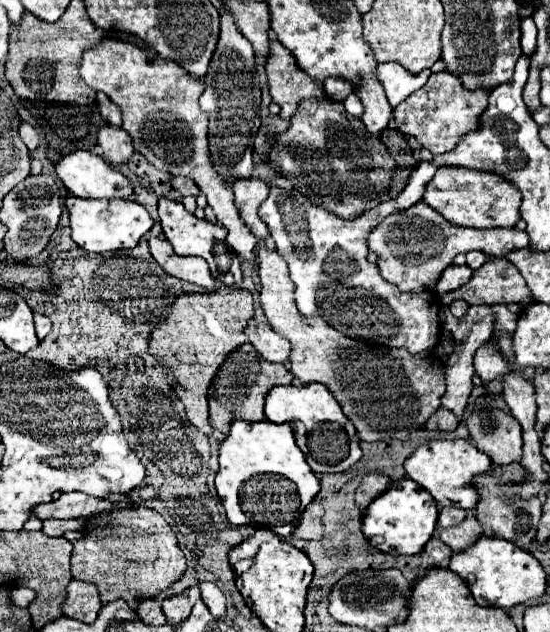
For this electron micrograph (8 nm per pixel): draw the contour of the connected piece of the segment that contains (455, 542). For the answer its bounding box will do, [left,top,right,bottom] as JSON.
[439,517,483,553]

